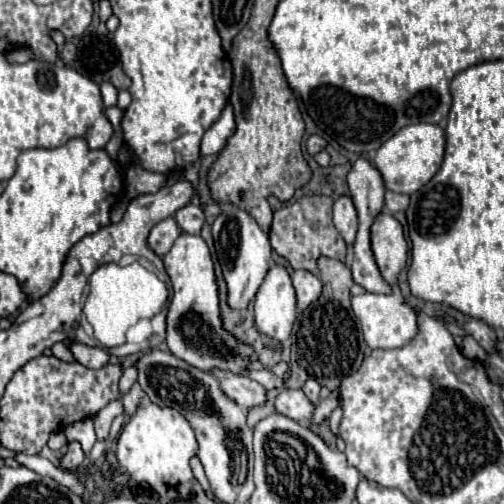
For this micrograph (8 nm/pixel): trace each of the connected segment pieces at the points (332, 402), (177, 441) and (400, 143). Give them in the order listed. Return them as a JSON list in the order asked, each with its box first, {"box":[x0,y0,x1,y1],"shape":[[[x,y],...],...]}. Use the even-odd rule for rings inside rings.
[{"box":[312,389,340,423],"shape":[[[338,389],[332,391],[328,395],[328,399],[322,399],[318,405],[316,405],[316,411],[314,411],[314,417],[312,417],[312,423],[322,423],[324,419],[330,417],[330,413],[340,405],[340,393]]]},{"box":[116,403,198,501],"shape":[[[156,403],[138,405],[136,413],[124,423],[116,441],[118,465],[130,475],[132,481],[146,481],[162,501],[180,501],[192,497],[192,469],[190,457],[196,455],[198,441],[188,419],[176,409],[160,407]]]},{"box":[374,123,446,193],"shape":[[[416,123],[400,129],[396,135],[392,135],[374,155],[374,165],[382,173],[386,189],[394,193],[416,193],[422,185],[426,185],[434,173],[440,169],[444,159],[444,147],[446,137],[440,125],[432,123]]]}]

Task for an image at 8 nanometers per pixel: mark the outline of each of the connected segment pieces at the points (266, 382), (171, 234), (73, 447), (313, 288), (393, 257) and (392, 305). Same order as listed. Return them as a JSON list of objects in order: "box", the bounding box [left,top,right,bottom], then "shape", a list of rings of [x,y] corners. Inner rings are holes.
[{"box":[248,369,282,389],"shape":[[[248,369],[248,375],[254,379],[254,381],[258,381],[262,387],[266,387],[266,389],[274,389],[274,387],[280,387],[282,385],[282,381],[280,381],[280,377],[276,377],[272,371],[250,371]]]},{"box":[148,217,180,257],"shape":[[[168,217],[168,219],[162,219],[160,223],[156,223],[148,235],[148,247],[158,255],[158,257],[164,257],[172,243],[178,239],[180,235],[180,227],[178,223],[174,221],[174,217]]]},{"box":[62,441,84,469],"shape":[[[72,441],[68,445],[68,453],[62,457],[62,467],[64,469],[78,469],[82,465],[82,461],[84,461],[84,451],[78,441]]]},{"box":[292,271,322,311],"shape":[[[294,271],[292,283],[298,297],[298,311],[304,311],[308,305],[318,301],[322,293],[322,283],[316,275],[312,275],[310,271]]]},{"box":[370,213,408,285],"shape":[[[378,213],[370,227],[370,245],[382,277],[392,285],[406,265],[408,245],[404,229],[390,213]]]},{"box":[352,285,416,349],"shape":[[[396,285],[390,295],[364,293],[358,297],[352,297],[352,311],[360,319],[362,335],[364,335],[364,341],[370,349],[404,347],[416,335],[416,311],[404,303],[400,289]]]}]

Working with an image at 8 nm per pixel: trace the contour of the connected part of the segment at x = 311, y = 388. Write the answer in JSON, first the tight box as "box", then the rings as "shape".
{"box":[302,379,320,403],"shape":[[[308,379],[308,381],[304,383],[302,391],[308,395],[308,399],[310,399],[312,403],[318,403],[318,399],[320,399],[320,385],[318,385],[318,381]]]}

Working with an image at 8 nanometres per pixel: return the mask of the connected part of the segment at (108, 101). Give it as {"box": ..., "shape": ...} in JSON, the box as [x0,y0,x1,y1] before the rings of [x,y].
{"box":[100,82,118,107],"shape":[[[109,82],[100,83],[100,93],[102,93],[102,101],[106,107],[117,104],[118,89]]]}

